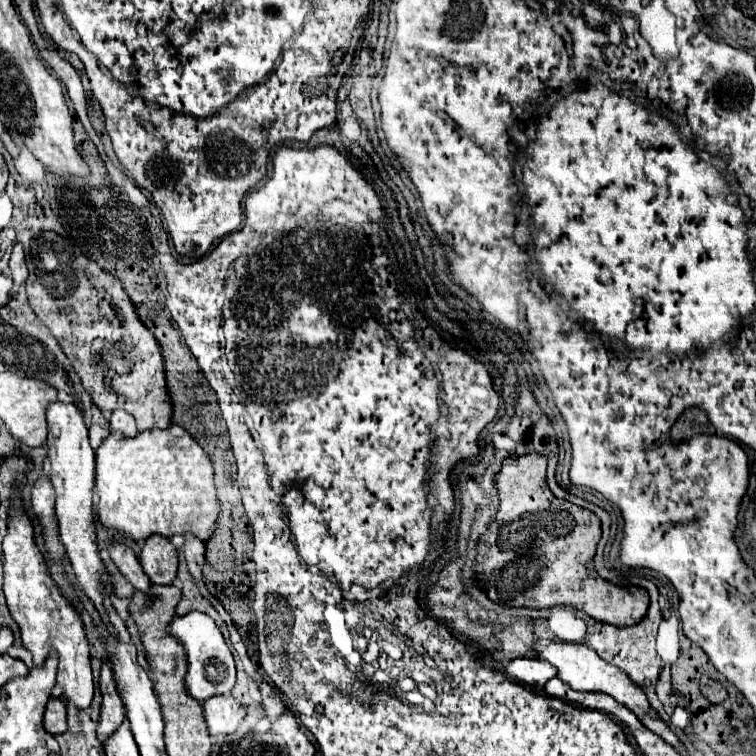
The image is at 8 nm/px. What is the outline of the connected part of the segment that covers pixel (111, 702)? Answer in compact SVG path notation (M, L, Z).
M108 662L102 664L100 692L102 692L102 704L100 704L100 718L98 718L96 734L98 734L98 740L104 744L104 740L122 724L126 716L124 702L116 690L116 680Z

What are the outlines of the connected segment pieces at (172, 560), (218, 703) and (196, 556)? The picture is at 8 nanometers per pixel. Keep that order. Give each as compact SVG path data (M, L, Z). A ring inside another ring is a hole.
M150 536L140 552L140 564L152 584L172 584L178 572L178 552L164 536Z
M230 694L212 696L204 702L204 718L210 736L232 734L238 728L238 724L244 720L244 716L246 708Z
M186 534L186 544L184 544L184 556L186 556L186 562L188 562L188 568L190 568L190 574L194 576L202 596L206 596L212 604L216 604L216 598L204 588L202 584L202 566L204 566L204 542L198 540L194 534ZM214 598L214 600L212 600Z

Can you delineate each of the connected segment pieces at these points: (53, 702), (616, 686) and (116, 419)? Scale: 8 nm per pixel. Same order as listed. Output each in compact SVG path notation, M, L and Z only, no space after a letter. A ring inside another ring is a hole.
M50 698L48 708L44 712L44 728L46 732L58 736L68 730L66 724L66 702L62 698Z
M548 642L536 644L536 656L540 660L548 660L550 664L554 664L558 668L558 678L564 680L566 684L570 684L574 690L586 690L586 692L604 692L610 694L614 700L618 700L620 704L628 706L644 726L648 726L648 730L652 730L654 734L658 734L660 738L664 738L668 744L672 744L678 752L684 750L684 744L678 740L678 736L668 728L668 724L652 710L646 694L642 692L640 686L636 686L630 676L620 670L614 664L608 664L606 660L602 660L592 648L584 646L584 644L568 644L568 642Z
M114 410L112 416L110 416L110 428L112 430L118 430L122 434L126 434L128 438L136 436L136 422L134 422L134 416L128 414L126 410Z

